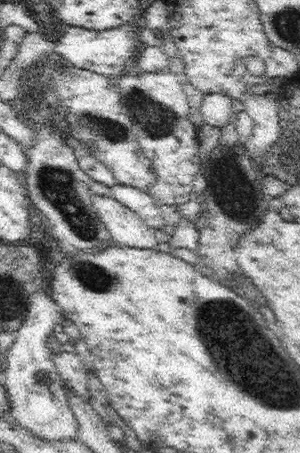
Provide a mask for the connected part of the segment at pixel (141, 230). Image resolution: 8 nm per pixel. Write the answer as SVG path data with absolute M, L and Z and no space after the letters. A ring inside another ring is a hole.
M94 196L94 205L106 224L114 245L155 250L159 240L153 227L114 197Z

